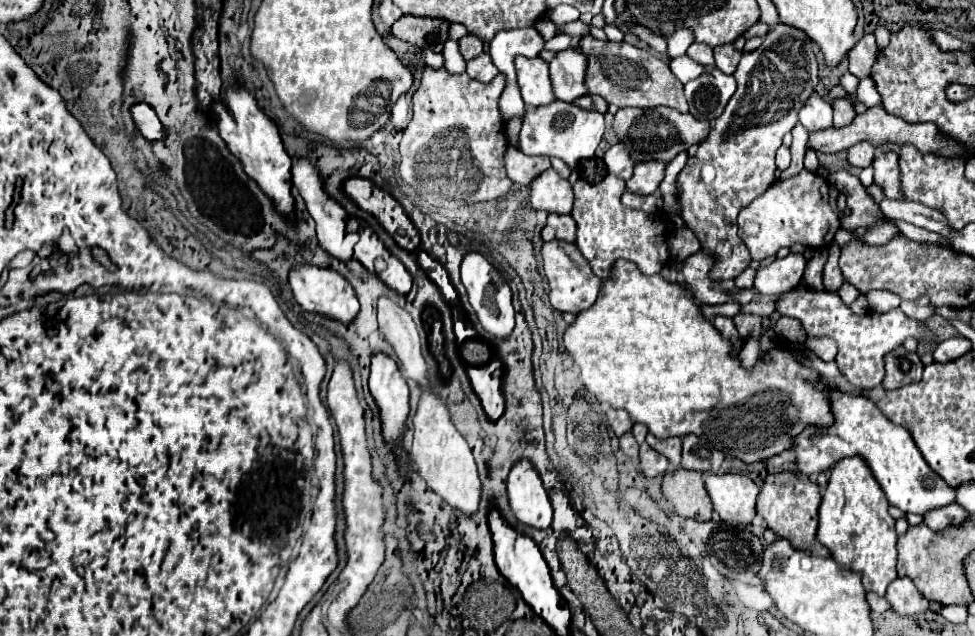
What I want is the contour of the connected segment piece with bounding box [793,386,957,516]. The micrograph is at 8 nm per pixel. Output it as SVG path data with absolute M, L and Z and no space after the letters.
M831 386L829 392L831 408L835 422L827 432L815 432L813 428L807 428L805 434L801 434L795 440L793 452L797 454L797 466L803 474L815 474L829 470L835 462L839 462L845 456L863 456L873 470L877 482L881 484L887 500L897 506L903 512L911 514L927 514L935 508L943 508L957 502L957 492L953 486L949 486L939 474L935 474L929 464L925 462L923 454L915 446L911 434L891 424L881 410L877 410L875 402L861 396L861 394L845 394Z

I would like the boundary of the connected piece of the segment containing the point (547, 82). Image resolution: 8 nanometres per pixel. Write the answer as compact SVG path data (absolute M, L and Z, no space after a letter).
M517 58L517 82L521 88L521 96L525 106L545 106L555 100L551 78L549 78L549 66L545 60L537 58Z

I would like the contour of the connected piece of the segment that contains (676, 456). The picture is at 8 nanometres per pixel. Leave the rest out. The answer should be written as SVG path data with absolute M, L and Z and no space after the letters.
M647 434L647 444L653 446L659 454L663 454L671 462L671 466L679 466L679 460L681 460L681 438L659 440L653 434Z

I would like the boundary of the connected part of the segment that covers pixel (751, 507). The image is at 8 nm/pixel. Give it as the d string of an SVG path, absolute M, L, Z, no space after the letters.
M709 474L705 478L713 508L725 524L749 524L755 518L759 488L745 474Z

